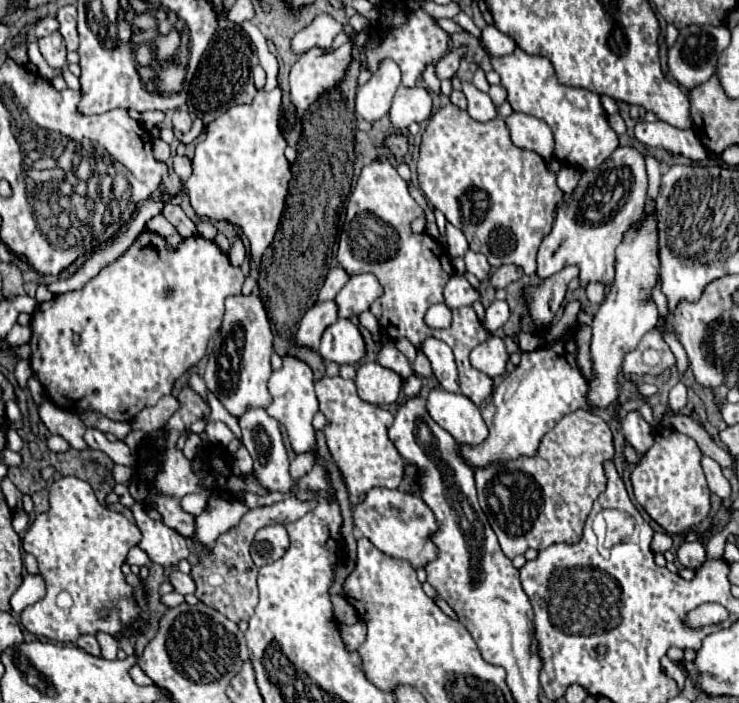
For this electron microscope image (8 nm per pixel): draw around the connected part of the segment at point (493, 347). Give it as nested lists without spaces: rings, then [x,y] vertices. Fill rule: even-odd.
[[[491,336],[471,352],[471,364],[473,368],[481,370],[489,378],[499,378],[507,372],[507,352],[505,352],[505,342],[497,336]]]

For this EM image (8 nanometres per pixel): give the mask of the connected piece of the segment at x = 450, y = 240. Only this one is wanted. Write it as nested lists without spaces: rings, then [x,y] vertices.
[[[447,222],[445,226],[445,236],[447,236],[447,250],[449,250],[449,256],[465,256],[465,252],[469,250],[469,244],[465,240],[465,234],[455,228],[451,222]]]

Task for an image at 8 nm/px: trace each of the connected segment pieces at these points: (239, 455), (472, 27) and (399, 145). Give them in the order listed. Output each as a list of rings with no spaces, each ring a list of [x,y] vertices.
[[[239,446],[239,450],[235,452],[235,460],[233,460],[233,472],[235,474],[247,474],[251,470],[251,466],[253,466],[253,460],[251,460],[247,448]]]
[[[461,11],[458,15],[452,18],[452,20],[459,24],[464,30],[472,33],[478,40],[481,36],[481,30],[475,25],[472,18],[466,13]]]
[[[391,136],[387,140],[387,148],[391,150],[391,154],[401,162],[403,156],[407,154],[407,138],[405,136]]]

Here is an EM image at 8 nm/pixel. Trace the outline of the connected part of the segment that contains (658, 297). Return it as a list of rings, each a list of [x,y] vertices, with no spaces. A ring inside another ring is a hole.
[[[657,284],[655,290],[653,290],[653,298],[655,298],[657,308],[659,308],[659,312],[661,312],[661,324],[665,326],[665,316],[667,316],[667,298],[661,294],[661,286],[659,286],[659,284]]]

